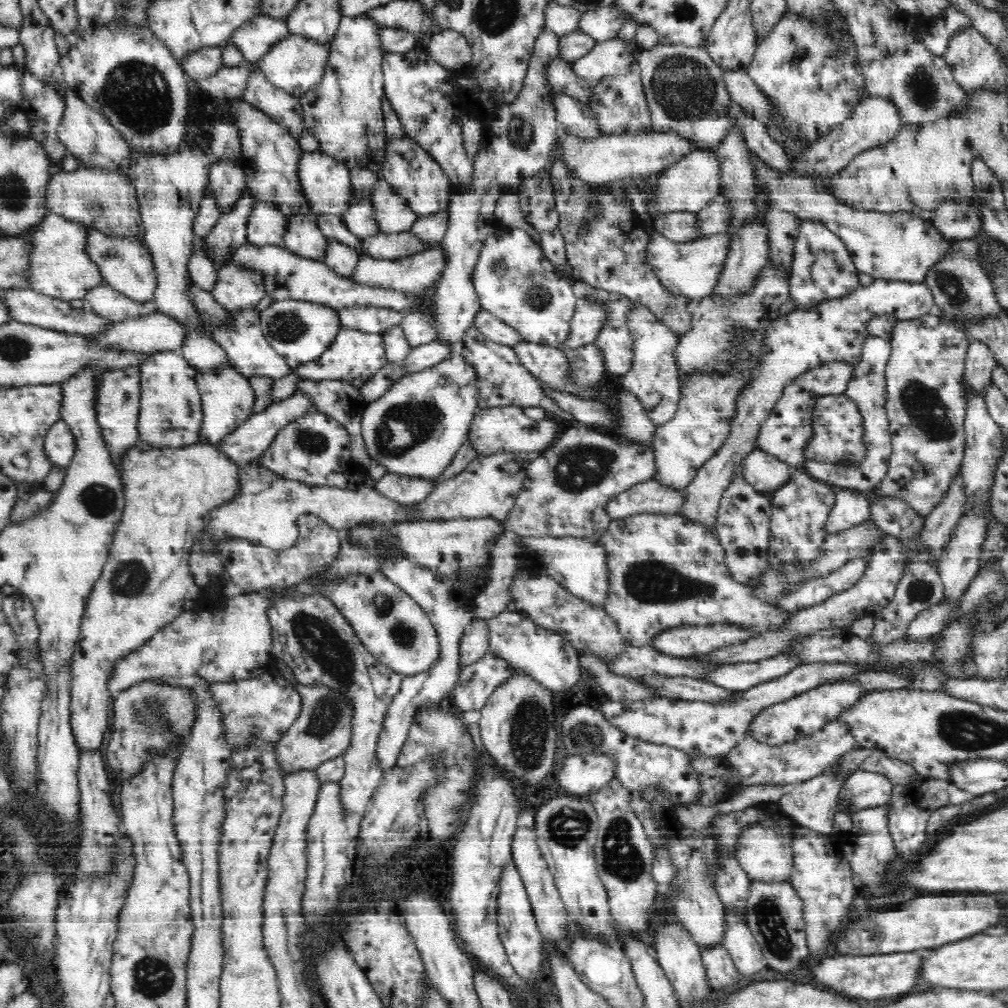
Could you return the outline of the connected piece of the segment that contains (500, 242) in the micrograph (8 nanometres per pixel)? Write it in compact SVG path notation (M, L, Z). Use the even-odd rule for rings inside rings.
M498 224L495 230L488 234L479 250L471 281L475 286L475 293L478 294L481 308L512 327L524 341L561 348L565 338L570 334L570 322L577 303L577 296L572 290L570 280L558 272L543 255L541 244L536 243L523 229Z

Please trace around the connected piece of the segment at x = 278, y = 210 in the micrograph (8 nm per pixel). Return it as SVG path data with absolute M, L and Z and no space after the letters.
M256 201L247 218L247 244L281 246L286 227L287 215L281 207Z

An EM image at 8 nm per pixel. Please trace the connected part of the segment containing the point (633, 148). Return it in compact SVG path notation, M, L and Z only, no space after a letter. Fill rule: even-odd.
M648 130L646 133L602 135L589 139L564 134L553 146L550 157L552 161L563 160L563 164L574 178L592 186L608 186L624 179L639 181L640 178L652 176L667 169L692 151L693 144L685 138L678 137L677 134Z

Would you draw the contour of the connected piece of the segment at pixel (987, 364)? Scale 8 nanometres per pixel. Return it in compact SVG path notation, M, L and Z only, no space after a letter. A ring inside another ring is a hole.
M977 339L971 340L967 348L963 376L967 388L984 396L986 386L993 380L992 370L996 364L994 353L990 352L990 347L986 346L986 343Z

